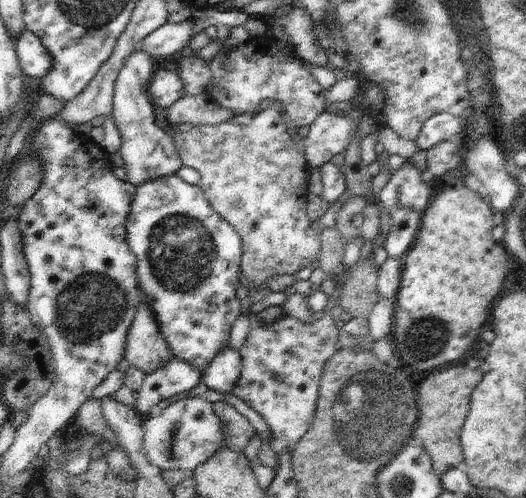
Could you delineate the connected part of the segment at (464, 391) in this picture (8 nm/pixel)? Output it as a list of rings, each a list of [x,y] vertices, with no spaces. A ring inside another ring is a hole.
[[[451,366],[439,372],[431,372],[419,382],[417,420],[415,420],[415,428],[411,430],[411,438],[417,440],[421,448],[429,454],[433,462],[433,472],[439,478],[443,478],[445,472],[457,468],[457,464],[465,460],[459,438],[469,412],[469,396],[481,378],[483,378],[481,368],[471,370],[465,366]]]

